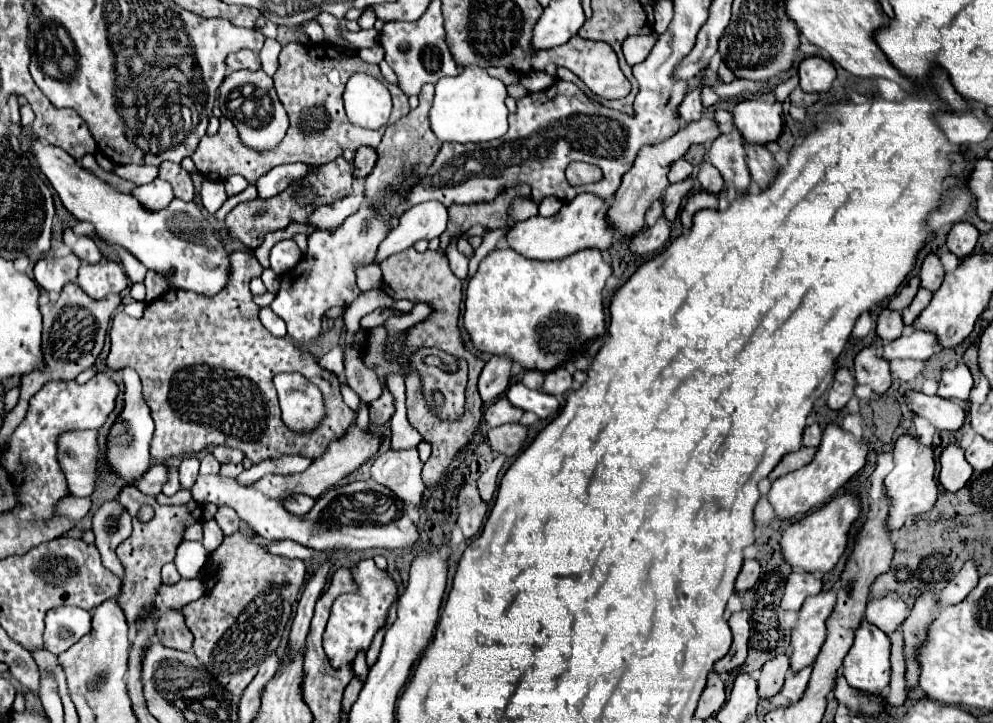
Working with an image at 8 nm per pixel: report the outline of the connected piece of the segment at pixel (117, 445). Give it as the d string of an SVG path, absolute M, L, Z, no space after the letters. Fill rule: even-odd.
M125 368L125 370L121 370L121 376L123 376L123 384L125 384L125 396L123 396L125 406L107 434L105 466L109 468L111 474L115 474L127 482L135 482L151 468L151 452L149 450L151 450L155 424L153 424L149 406L141 394L143 390L141 390L141 382L139 382L137 372L131 368Z

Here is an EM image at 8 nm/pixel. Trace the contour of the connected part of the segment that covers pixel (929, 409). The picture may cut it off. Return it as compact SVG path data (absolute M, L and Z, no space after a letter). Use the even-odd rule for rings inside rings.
M909 390L909 392L905 392L905 400L917 416L923 416L939 430L957 430L957 428L961 428L961 424L965 420L965 412L961 410L959 404L945 400L937 394L927 396L923 392Z

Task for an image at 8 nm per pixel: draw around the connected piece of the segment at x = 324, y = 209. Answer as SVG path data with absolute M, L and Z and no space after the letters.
M355 178L353 182L353 194L343 198L343 200L335 200L331 204L323 204L317 206L309 216L307 216L307 226L313 226L315 230L325 230L325 232L333 232L337 230L345 218L349 218L351 214L355 214L359 210L359 206L363 204L363 180Z

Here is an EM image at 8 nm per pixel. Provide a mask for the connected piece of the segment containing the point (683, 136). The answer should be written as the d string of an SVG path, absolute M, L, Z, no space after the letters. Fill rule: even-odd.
M703 116L701 120L697 122L689 122L685 128L681 128L673 138L661 142L661 144L653 144L653 146L643 146L639 152L637 152L637 158L633 160L633 166L631 170L623 176L621 180L621 186L617 188L615 196L613 196L613 204L609 206L607 210L607 222L615 228L615 232L621 232L623 236L631 238L635 236L641 228L643 228L643 218L645 218L645 212L649 210L649 206L661 198L661 192L669 186L667 182L667 172L669 172L669 166L683 158L683 154L689 150L689 146L693 144L711 144L717 136L721 136L719 132L719 124L713 120L713 118L707 118Z

